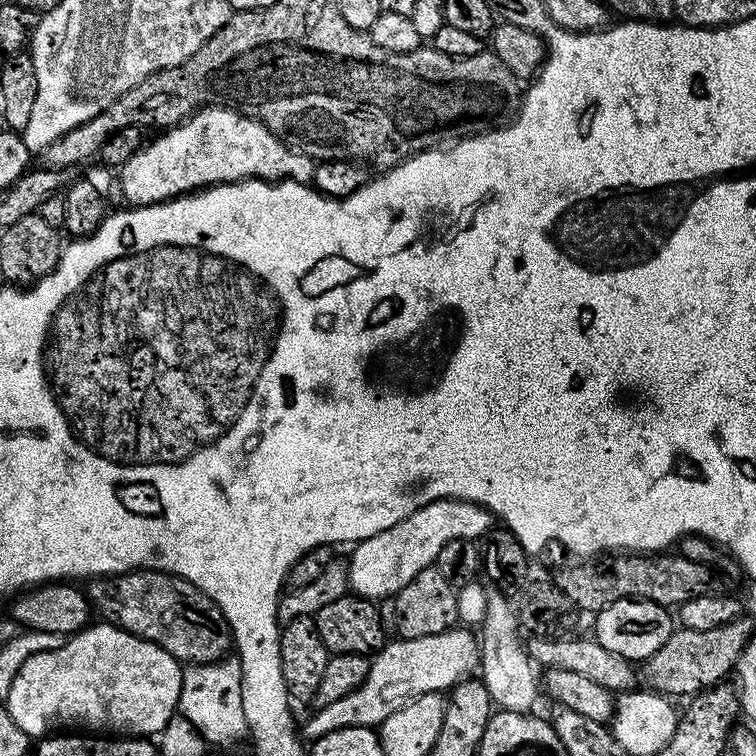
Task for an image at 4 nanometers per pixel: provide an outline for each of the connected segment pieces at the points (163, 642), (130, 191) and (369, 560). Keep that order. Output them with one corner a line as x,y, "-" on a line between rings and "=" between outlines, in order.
137,570
124,572
120,576
96,578
87,585
86,595
91,607
101,612
103,619
115,628
126,630
146,642
154,642
166,654
180,661
181,665
210,664
223,660
233,647
232,632
220,607
198,586
186,582
181,576
171,576
168,572
=
204,106
193,111
187,120
174,128
161,131
153,144
145,143
118,170
122,180
124,199
129,205
162,204
166,200
174,200
178,196
203,190
214,184
239,182
241,180
266,180
279,182
293,180
299,184
312,184
312,175
316,164
308,156
296,152
283,144
271,130
260,120
252,120
236,111
235,107
=
435,500
402,518
390,530
382,530
370,538
359,541
351,549
352,561
347,561
348,586
355,595
373,602
384,602
395,597
397,592
424,568
435,565
442,546
450,542
479,541
494,526
494,517
482,504
465,500

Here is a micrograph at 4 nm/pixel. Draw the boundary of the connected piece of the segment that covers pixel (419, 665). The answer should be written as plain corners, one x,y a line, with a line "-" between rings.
453,626
447,632
430,634
426,638
399,638
385,643
379,652
371,657
368,673
358,686
346,698
338,702
330,702
330,706
317,708
311,714
308,725
303,725
305,737
325,736
339,728
370,728
375,729
394,710
407,704
413,696
438,692
447,693
456,687
461,680
469,679
481,667
480,646
475,635
464,626

